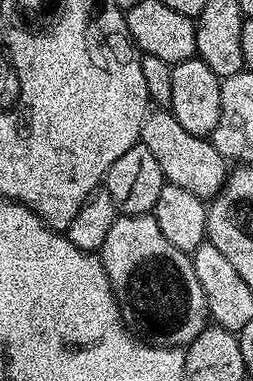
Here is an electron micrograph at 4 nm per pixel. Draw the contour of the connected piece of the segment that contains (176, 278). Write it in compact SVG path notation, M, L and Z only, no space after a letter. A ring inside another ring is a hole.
M154 214L116 217L113 229L109 229L109 237L105 237L101 258L107 274L107 286L115 294L117 313L142 342L152 347L183 349L208 326L205 293L201 293L201 281L197 281L197 273L193 273L191 255L177 249L177 245L172 245L165 233L161 233Z

